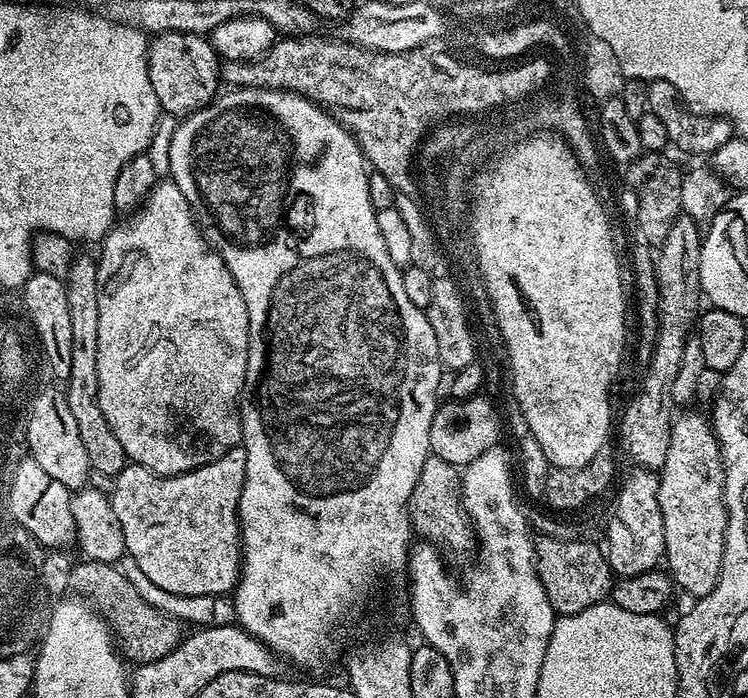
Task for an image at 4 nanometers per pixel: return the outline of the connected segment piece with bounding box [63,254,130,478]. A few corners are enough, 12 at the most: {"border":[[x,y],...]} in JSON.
{"border":[[77,255],[70,306],[70,414],[89,469],[130,462],[98,406],[98,260]]}

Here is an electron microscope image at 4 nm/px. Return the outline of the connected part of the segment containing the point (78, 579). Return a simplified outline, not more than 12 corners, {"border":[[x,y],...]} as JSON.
{"border":[[116,564],[68,569],[125,661],[158,662],[186,635]]}

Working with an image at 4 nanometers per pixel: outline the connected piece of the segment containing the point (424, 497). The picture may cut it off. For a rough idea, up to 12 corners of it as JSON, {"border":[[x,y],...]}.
{"border":[[429,454],[414,482],[413,529],[468,548],[474,525],[457,465]]}

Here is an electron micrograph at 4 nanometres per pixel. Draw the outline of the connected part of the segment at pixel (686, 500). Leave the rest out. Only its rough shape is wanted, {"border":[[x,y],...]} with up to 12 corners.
{"border":[[709,417],[672,421],[659,469],[666,568],[692,598],[720,577],[724,457]]}

